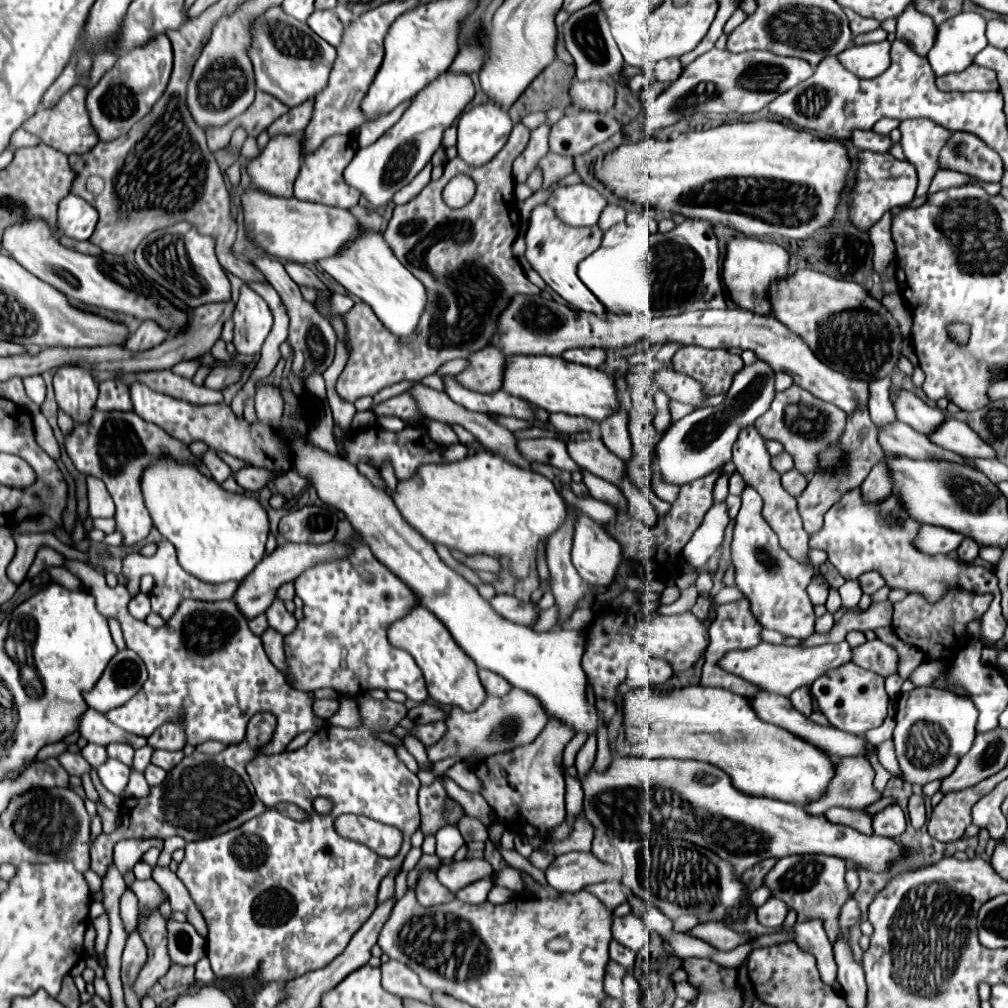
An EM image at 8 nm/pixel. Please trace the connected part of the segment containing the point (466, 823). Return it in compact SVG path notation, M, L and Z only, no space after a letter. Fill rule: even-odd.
M464 815L464 817L458 821L456 827L460 829L460 833L462 833L462 837L466 839L466 843L468 843L468 841L488 841L488 831L486 831L486 827L484 827L478 819L474 819L474 817Z

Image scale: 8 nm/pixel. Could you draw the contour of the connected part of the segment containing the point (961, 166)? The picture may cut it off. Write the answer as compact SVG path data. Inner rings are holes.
M952 133L940 151L940 169L960 171L980 181L1000 183L1004 167L1000 155L972 133Z

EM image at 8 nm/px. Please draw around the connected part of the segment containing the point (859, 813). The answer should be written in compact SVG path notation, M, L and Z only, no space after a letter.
M832 807L824 813L832 823L842 823L848 827L858 829L860 833L870 835L872 833L872 815L866 809L840 809L840 807Z

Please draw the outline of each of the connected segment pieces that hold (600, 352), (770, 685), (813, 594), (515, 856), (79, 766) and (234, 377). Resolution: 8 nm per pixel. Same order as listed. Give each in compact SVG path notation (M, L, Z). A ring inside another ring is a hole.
M568 349L562 353L562 357L566 361L572 361L572 363L580 363L580 365L588 365L588 367L600 367L606 359L606 351L604 349Z
M846 641L836 645L818 645L818 647L786 647L786 645L772 645L760 643L752 649L744 651L730 651L722 657L720 667L728 673L734 673L768 693L778 693L788 697L792 691L800 687L812 685L818 677L822 677L828 669L838 669L852 661L852 649Z
M812 577L810 585L808 585L808 595L810 595L810 601L814 605L826 603L826 597L828 597L828 585L826 585L826 581L820 581L820 577Z
M498 845L498 849L500 849L500 855L504 857L504 861L510 865L510 867L516 867L516 869L522 869L522 871L526 871L530 877L534 877L540 885L546 885L546 877L544 877L544 873L540 871L540 869L536 869L526 857L522 857L516 849L504 849L502 845Z
M64 751L62 755L58 755L56 757L58 761L60 761L60 765L70 773L70 775L82 775L82 773L86 773L86 771L90 771L90 765L86 763L86 759L80 755L80 753L68 753L68 751Z
M238 363L236 367L226 367L226 365L218 365L210 371L210 375L206 377L204 381L204 387L210 387L210 389L224 389L228 387L230 383L236 383L242 375L242 363Z

